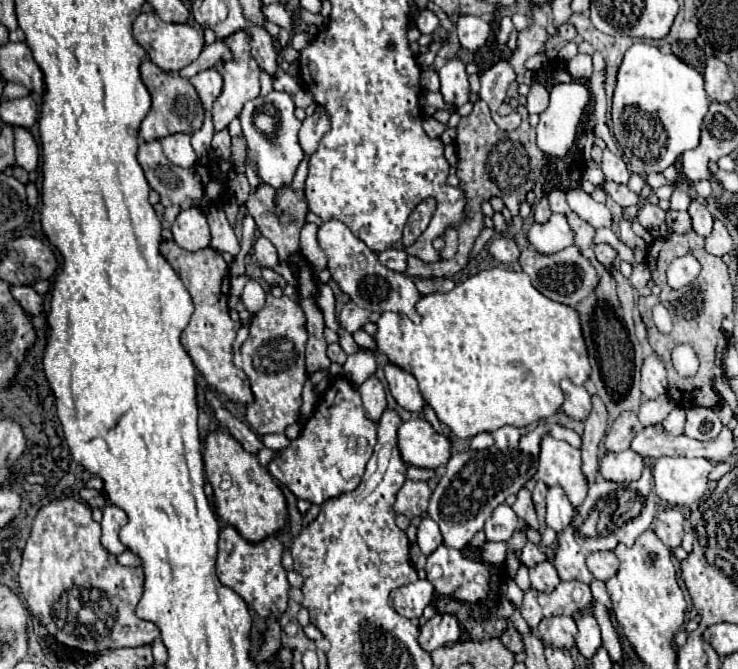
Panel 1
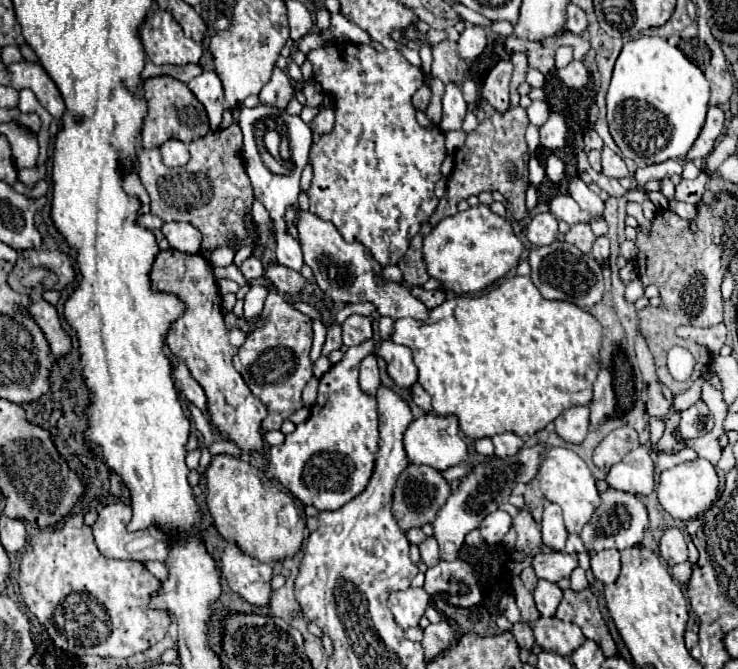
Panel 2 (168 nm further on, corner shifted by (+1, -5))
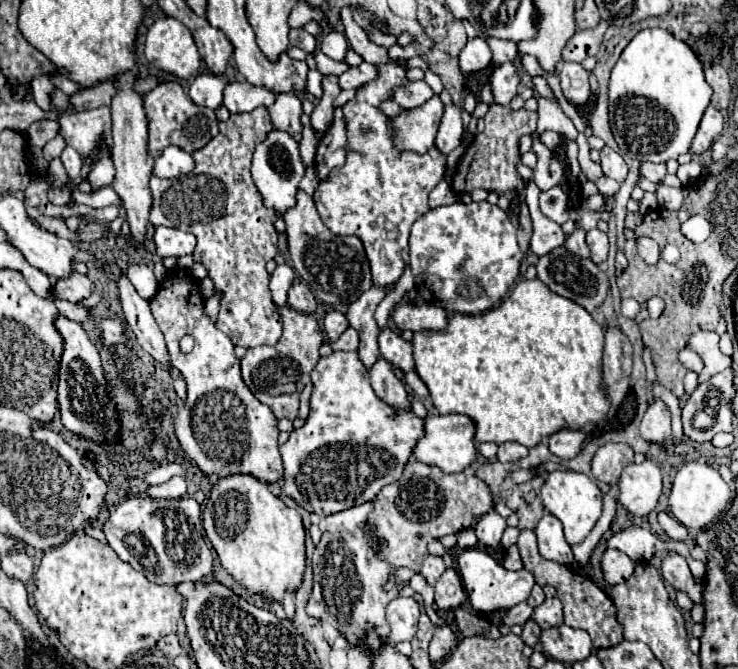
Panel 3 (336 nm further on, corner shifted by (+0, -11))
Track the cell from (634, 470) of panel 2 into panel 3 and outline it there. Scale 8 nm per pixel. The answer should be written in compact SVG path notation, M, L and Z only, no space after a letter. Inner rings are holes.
M649 459L639 465L633 463L621 473L619 489L619 503L631 515L645 517L657 507L661 495L661 471Z

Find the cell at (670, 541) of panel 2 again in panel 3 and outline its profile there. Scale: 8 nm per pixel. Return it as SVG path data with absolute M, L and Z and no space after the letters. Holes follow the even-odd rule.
M673 553L673 555L665 557L661 575L665 577L665 581L671 583L671 587L675 587L677 591L687 593L687 597L693 603L701 603L703 601L703 583L693 579L687 561L681 555Z

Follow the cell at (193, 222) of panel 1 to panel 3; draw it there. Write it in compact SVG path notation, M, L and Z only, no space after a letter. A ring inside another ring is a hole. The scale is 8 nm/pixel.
M163 225L155 227L153 241L157 245L159 257L183 257L183 255L191 255L195 249L195 237L191 233Z

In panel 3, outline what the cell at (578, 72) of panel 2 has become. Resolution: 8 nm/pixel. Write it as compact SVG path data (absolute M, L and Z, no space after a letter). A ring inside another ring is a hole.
M563 63L559 79L565 99L577 107L585 107L591 97L591 87L589 87L589 73L581 67L581 63Z

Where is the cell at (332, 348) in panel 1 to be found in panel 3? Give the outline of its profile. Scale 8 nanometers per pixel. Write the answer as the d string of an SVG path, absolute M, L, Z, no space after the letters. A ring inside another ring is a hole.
M329 311L325 317L325 333L329 337L329 341L333 343L333 339L337 339L345 329L349 327L347 317L341 311Z

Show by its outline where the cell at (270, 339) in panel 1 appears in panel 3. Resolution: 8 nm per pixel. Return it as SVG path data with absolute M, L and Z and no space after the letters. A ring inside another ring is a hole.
M279 307L283 319L283 335L273 347L253 347L241 359L241 373L251 393L271 407L277 419L295 419L299 409L299 395L307 383L311 383L311 369L319 359L319 347L323 343L323 331L313 315L293 311L291 307Z

